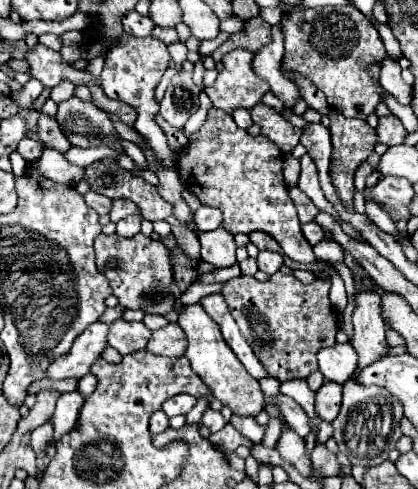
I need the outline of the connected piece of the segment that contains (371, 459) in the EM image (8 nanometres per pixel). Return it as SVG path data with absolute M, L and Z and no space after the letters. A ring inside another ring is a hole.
M348 379L344 383L344 399L340 415L332 421L334 439L340 453L344 453L352 465L374 467L388 459L388 453L396 447L396 441L402 435L400 429L402 403L392 397L386 389L380 387L362 387Z

